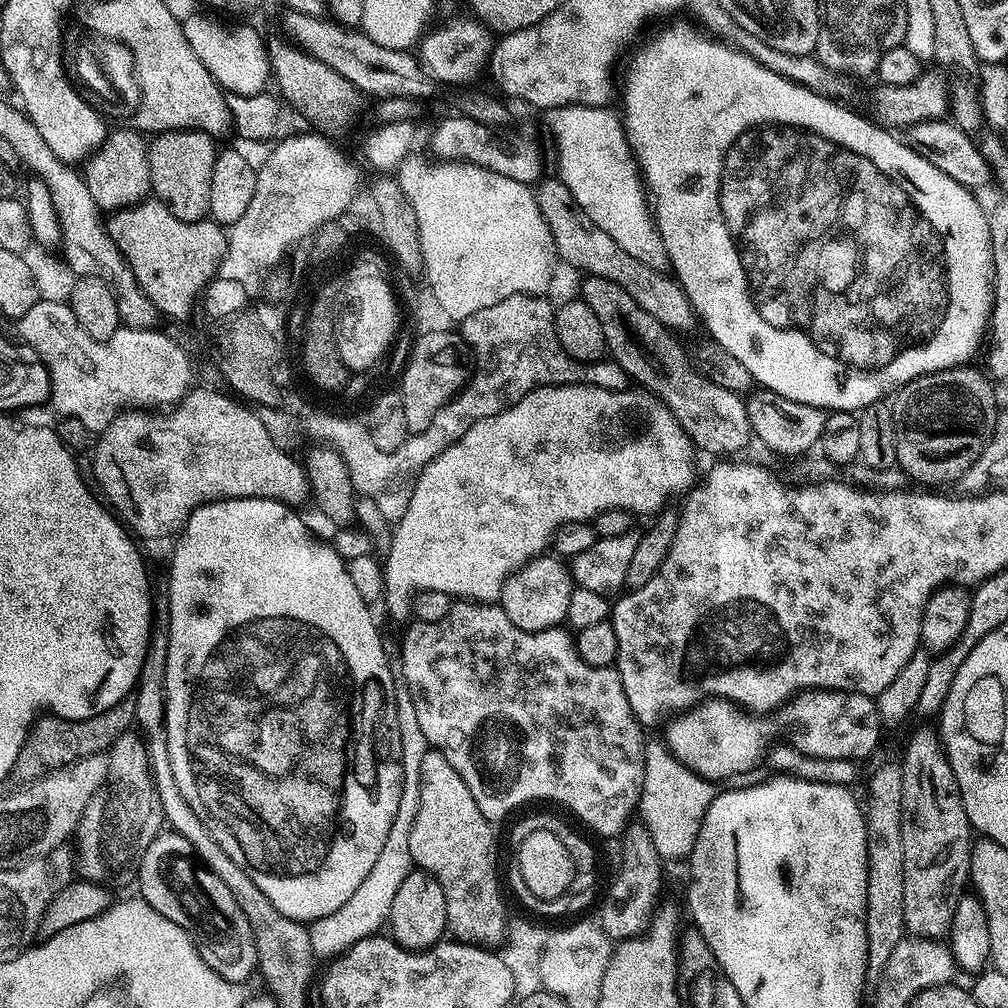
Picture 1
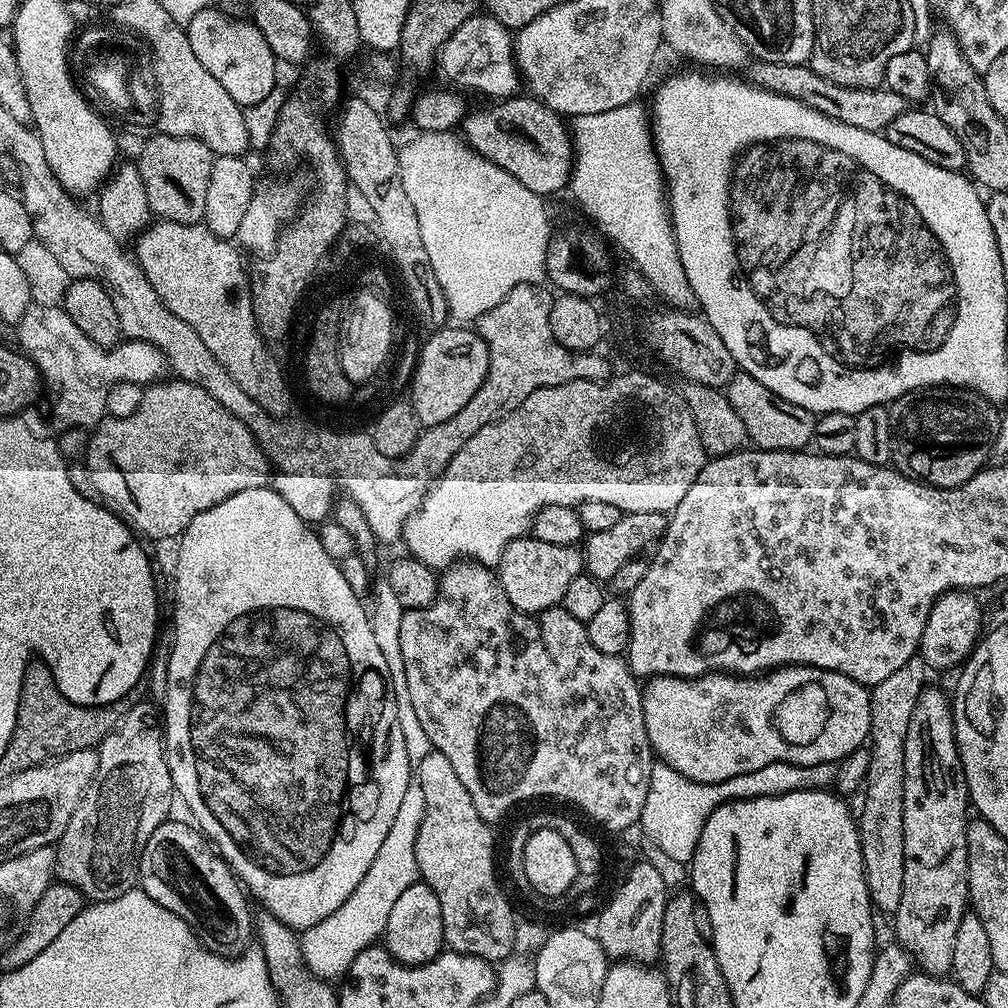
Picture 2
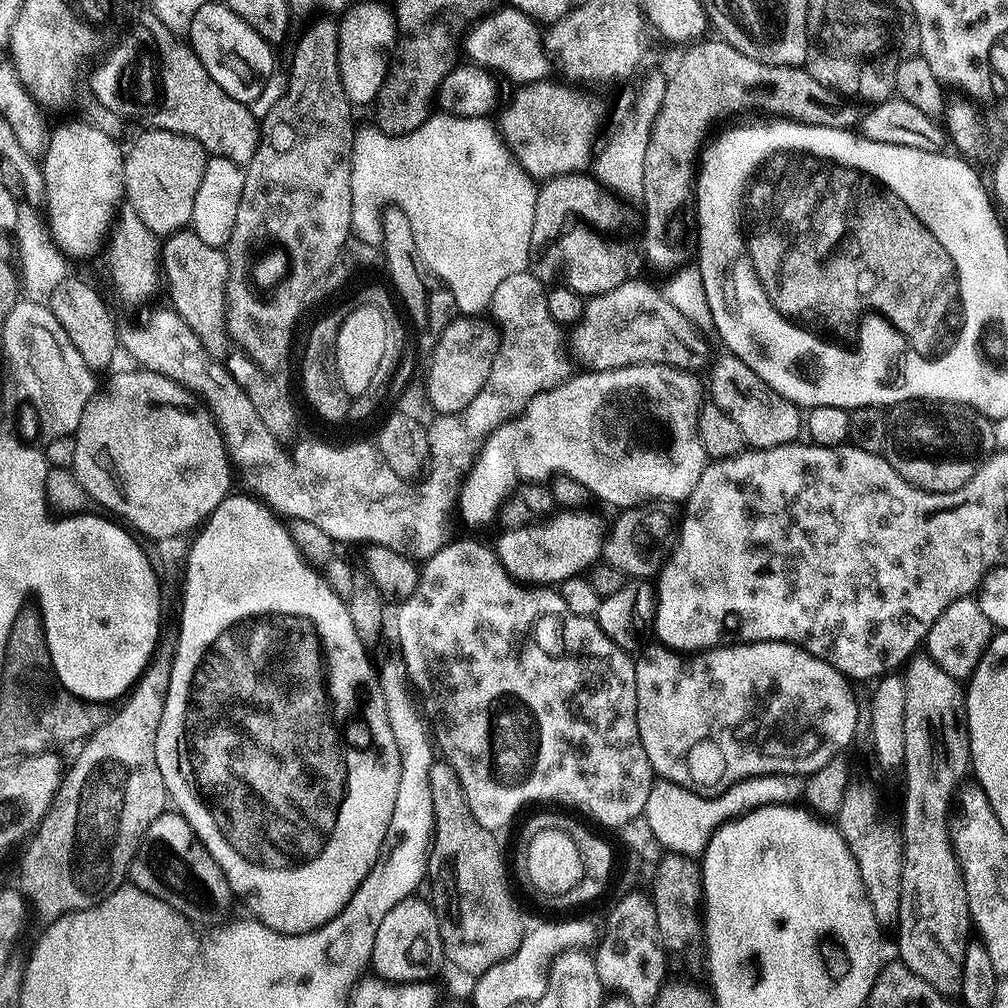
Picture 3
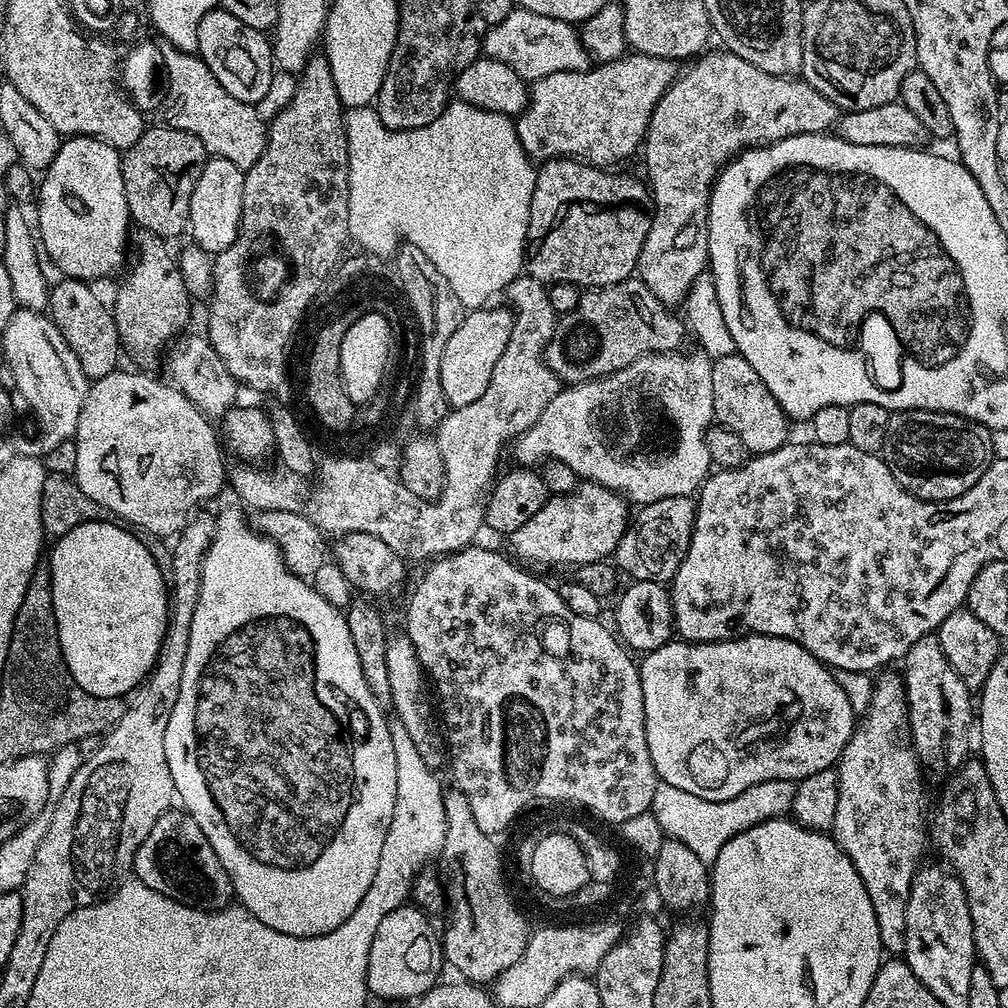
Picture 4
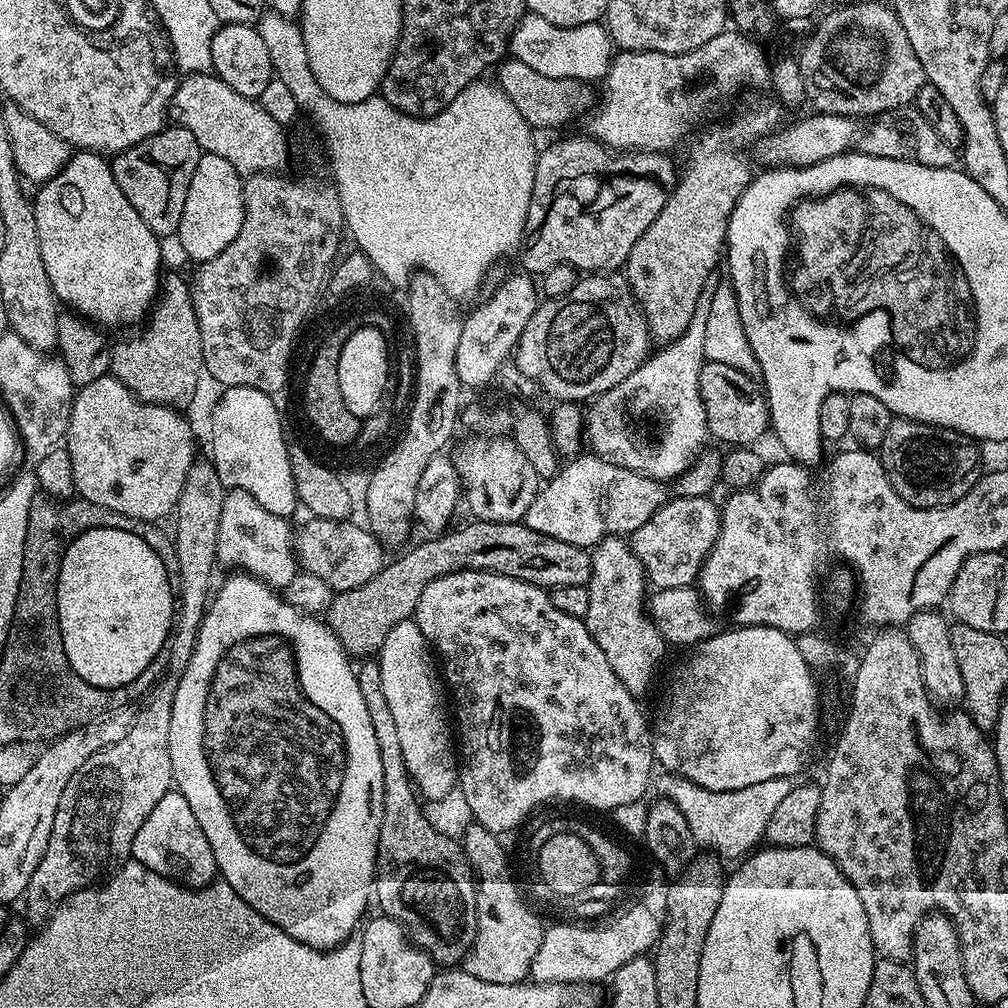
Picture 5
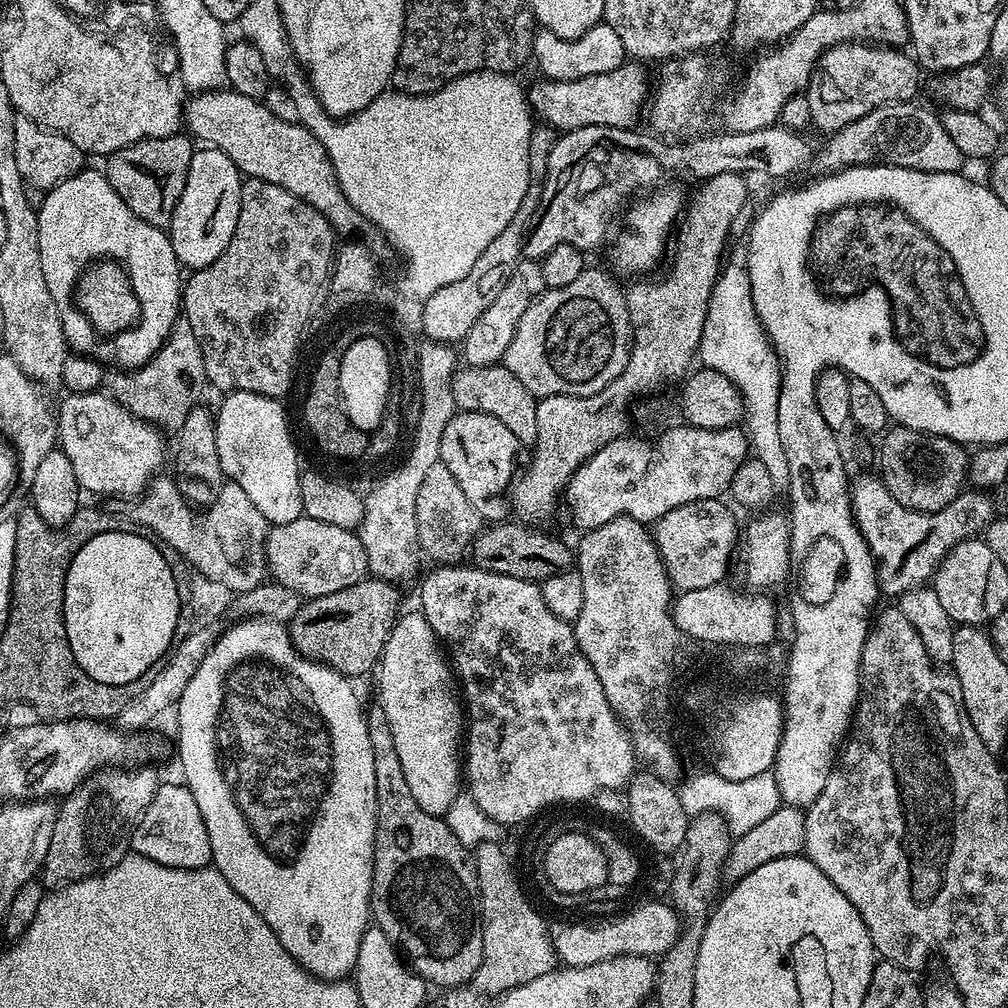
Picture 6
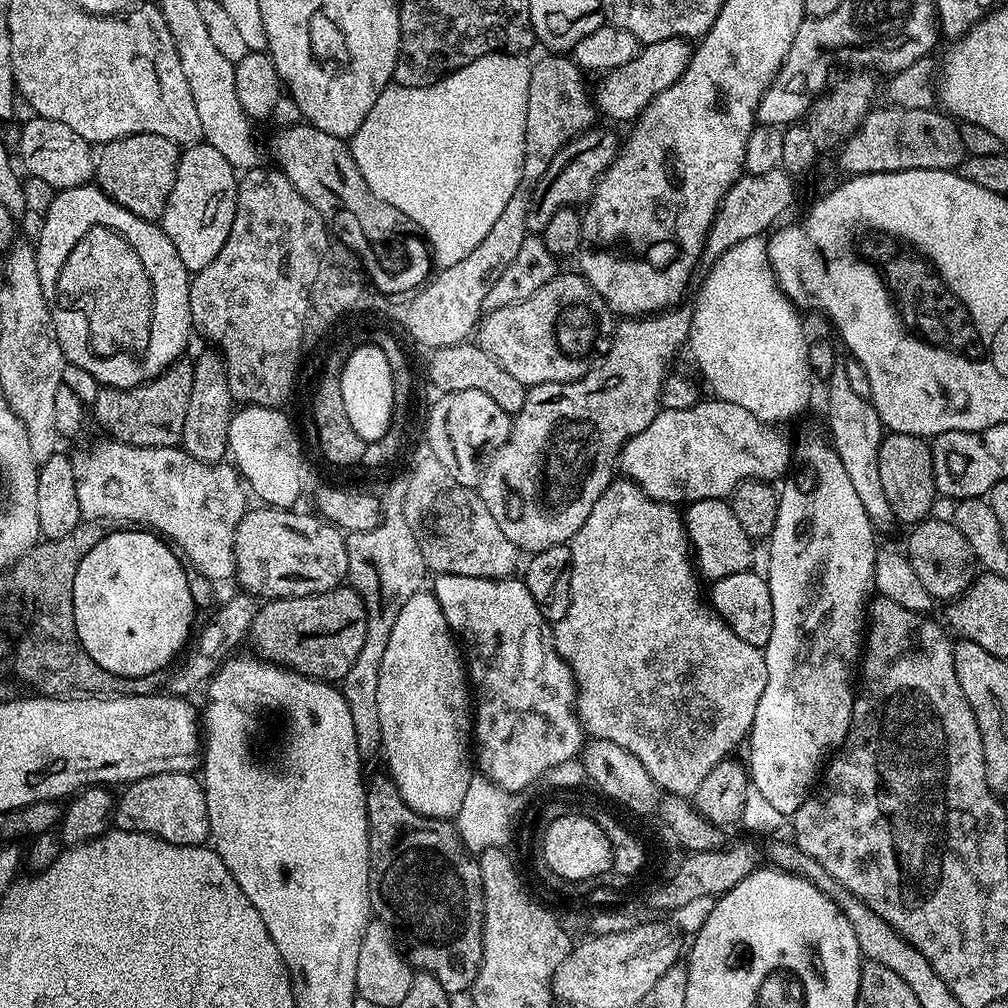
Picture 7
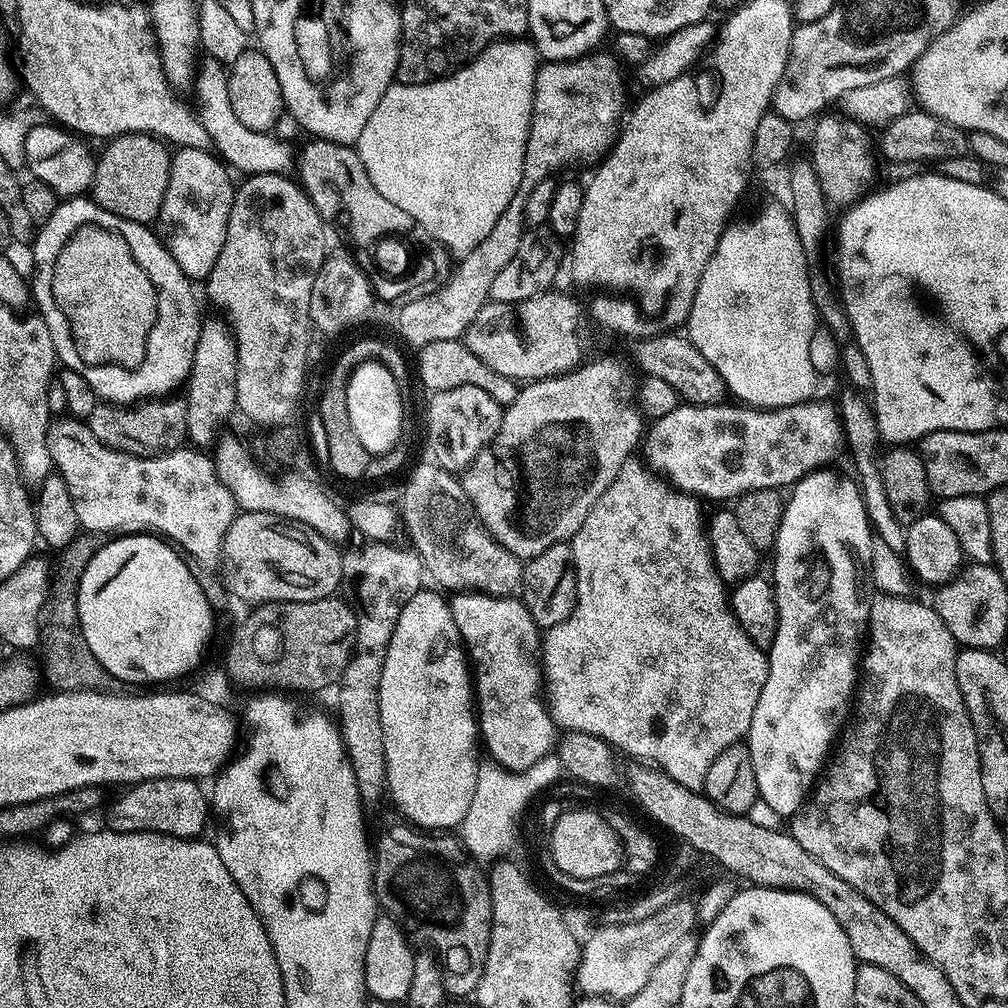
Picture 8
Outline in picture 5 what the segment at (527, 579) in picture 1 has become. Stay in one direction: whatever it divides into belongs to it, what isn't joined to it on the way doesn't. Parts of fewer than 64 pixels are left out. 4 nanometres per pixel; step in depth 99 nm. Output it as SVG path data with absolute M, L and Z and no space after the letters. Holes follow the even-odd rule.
M577 454L561 463L556 475L541 487L534 502L530 502L530 510L526 510L522 521L530 530L591 549L608 536L636 532L642 522L665 504L665 485L661 481L624 468L603 456L584 455Z

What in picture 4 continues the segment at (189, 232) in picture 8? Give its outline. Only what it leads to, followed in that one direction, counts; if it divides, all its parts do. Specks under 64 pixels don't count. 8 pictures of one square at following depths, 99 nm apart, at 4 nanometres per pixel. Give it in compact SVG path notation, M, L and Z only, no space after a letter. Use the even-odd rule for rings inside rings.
M211 157L202 166L202 174L198 178L198 186L194 186L194 194L190 194L190 236L199 248L210 254L226 250L240 234L244 173L245 169L234 166L234 162L226 162L226 158Z

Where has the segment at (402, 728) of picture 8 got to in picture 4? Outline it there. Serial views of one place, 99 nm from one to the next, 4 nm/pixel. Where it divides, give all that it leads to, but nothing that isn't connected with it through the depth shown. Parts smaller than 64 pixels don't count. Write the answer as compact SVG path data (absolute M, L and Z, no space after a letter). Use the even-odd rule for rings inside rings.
M407 634L389 635L386 646L386 663L388 663L390 673L390 694L392 695L392 708L396 712L395 715L406 726L406 730L410 730L410 738L414 738L414 746L418 746L418 754L422 754L428 767L433 770L439 769L439 764L443 760L445 763L446 760L446 744L438 731L438 724L434 719L434 708L432 712L427 698L424 697L426 673L418 662L414 642L410 642ZM432 716L434 721L432 721Z

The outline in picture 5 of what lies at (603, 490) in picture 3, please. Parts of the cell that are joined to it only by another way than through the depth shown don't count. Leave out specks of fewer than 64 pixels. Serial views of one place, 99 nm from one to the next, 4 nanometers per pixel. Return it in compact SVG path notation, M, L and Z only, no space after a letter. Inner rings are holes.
M721 269L711 271L706 282L703 283L698 306L694 306L694 318L690 318L690 326L686 326L682 335L672 343L663 345L659 349L661 352L653 351L643 364L638 365L634 374L622 378L618 386L606 390L591 401L592 409L587 409L586 412L586 436L589 441L592 439L591 451L595 455L607 457L615 464L641 472L644 476L652 477L653 480L672 482L688 467L694 453L705 447L704 439L707 441L710 433L706 422L706 410L700 397L698 378L702 374L702 366L706 363L704 355L706 322L710 318L714 294L723 280L724 274Z

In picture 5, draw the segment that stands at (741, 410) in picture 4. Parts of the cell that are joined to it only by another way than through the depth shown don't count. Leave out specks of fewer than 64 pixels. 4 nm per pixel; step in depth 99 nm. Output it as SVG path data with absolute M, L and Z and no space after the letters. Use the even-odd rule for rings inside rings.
M708 360L702 366L698 386L713 441L721 440L724 446L752 446L763 432L769 431L768 402L761 385L757 381L755 384L752 379L749 373L726 366L726 362Z

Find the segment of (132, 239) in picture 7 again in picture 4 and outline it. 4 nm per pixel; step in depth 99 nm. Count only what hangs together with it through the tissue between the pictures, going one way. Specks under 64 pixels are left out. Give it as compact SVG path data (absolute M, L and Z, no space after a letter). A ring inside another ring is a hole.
M69 136L61 143L58 154L54 154L54 162L46 170L48 176L38 184L38 205L36 216L40 219L40 228L38 224L38 240L42 245L42 252L45 257L48 256L61 268L65 277L73 280L83 280L85 282L95 281L95 276L112 276L116 271L119 273L125 267L124 251L130 248L130 232L128 236L128 224L130 225L130 217L128 214L128 203L126 202L126 186L122 182L122 166L120 165L122 156L114 146L110 146L101 140L95 140L92 136Z

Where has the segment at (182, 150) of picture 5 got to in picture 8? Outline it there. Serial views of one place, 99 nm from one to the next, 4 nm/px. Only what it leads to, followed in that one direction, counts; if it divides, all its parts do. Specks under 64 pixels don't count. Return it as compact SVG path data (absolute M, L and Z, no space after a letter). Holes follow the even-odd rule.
M128 132L107 141L104 153L96 156L91 199L127 220L151 225L159 221L162 202L170 182L173 153L165 141L147 132Z

